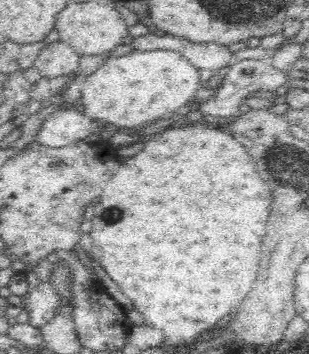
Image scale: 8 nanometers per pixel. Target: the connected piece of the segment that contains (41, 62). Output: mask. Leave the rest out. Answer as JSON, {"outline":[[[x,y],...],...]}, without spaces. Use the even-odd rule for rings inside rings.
{"outline":[[[64,42],[48,44],[35,59],[33,67],[38,69],[41,77],[58,77],[66,75],[72,78],[79,71],[78,62],[81,55]]]}

